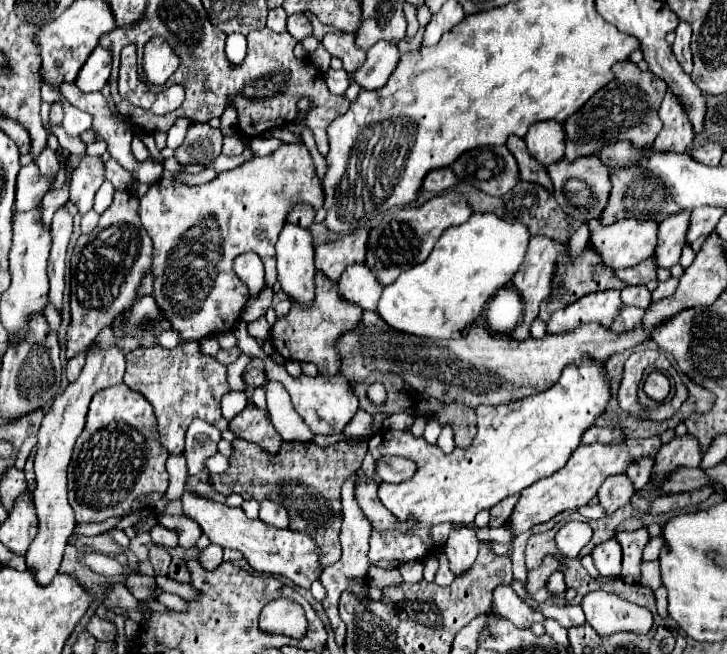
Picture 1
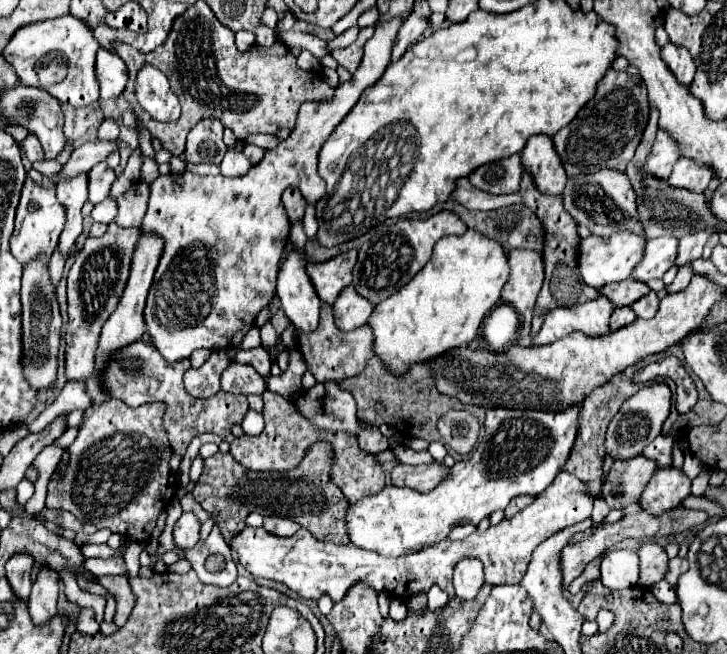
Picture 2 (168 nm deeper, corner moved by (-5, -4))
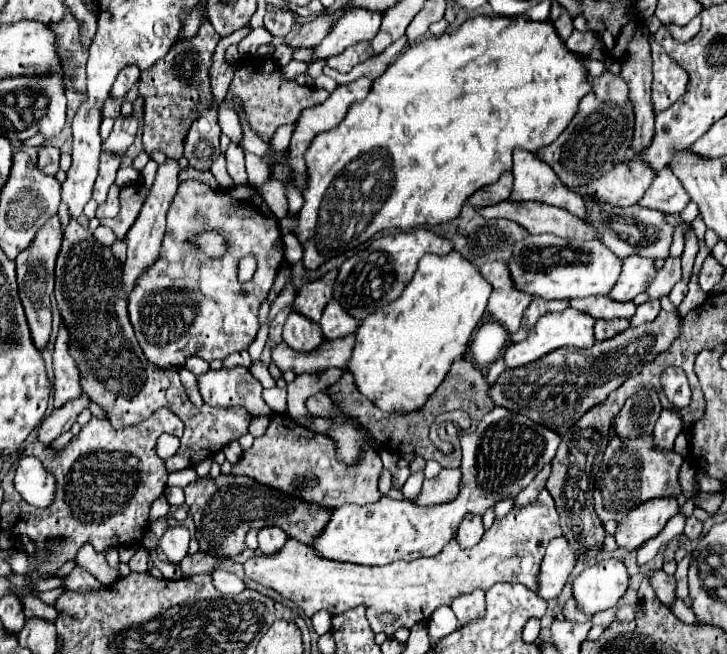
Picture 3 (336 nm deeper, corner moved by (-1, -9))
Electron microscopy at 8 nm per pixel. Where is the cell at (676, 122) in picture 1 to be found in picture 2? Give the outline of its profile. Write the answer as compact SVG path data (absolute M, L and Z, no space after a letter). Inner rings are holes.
M659 130L657 138L655 138L655 144L651 148L651 154L643 162L641 170L645 174L651 174L651 176L659 178L659 180L667 180L669 170L673 170L673 162L677 162L679 158L681 156L677 156L677 146L673 146L673 142L669 142L669 134Z

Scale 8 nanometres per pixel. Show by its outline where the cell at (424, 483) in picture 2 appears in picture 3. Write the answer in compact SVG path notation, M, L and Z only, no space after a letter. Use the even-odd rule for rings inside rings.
M441 469L441 473L433 479L423 481L423 489L417 495L417 505L437 505L453 499L459 491L461 471L459 469Z

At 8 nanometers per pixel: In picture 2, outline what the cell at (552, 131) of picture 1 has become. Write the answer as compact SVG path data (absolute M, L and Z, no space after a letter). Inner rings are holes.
M531 136L521 152L521 162L539 192L563 194L567 174L553 150L553 142L549 142L549 136Z

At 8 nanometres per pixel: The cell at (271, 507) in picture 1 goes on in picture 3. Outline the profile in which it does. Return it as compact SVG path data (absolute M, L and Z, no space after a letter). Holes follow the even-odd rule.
M265 527L265 529L259 529L259 551L269 555L269 553L275 553L279 551L285 541L289 537L285 535L285 531L281 531L281 527Z

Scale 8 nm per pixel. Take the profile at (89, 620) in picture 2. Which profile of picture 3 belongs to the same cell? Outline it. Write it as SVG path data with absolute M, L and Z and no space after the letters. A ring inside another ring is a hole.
M25 593L25 595L21 595L21 599L23 599L23 605L25 605L25 615L27 615L27 617L35 615L35 617L51 619L53 622L57 619L55 607L43 603L39 597L35 597L35 595L31 595L31 593Z

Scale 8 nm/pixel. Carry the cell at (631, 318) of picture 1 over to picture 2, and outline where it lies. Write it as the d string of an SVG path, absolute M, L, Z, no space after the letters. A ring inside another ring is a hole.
M615 308L611 314L611 320L609 320L609 328L619 330L619 328L631 324L633 320L637 320L637 316L633 314L631 308Z

